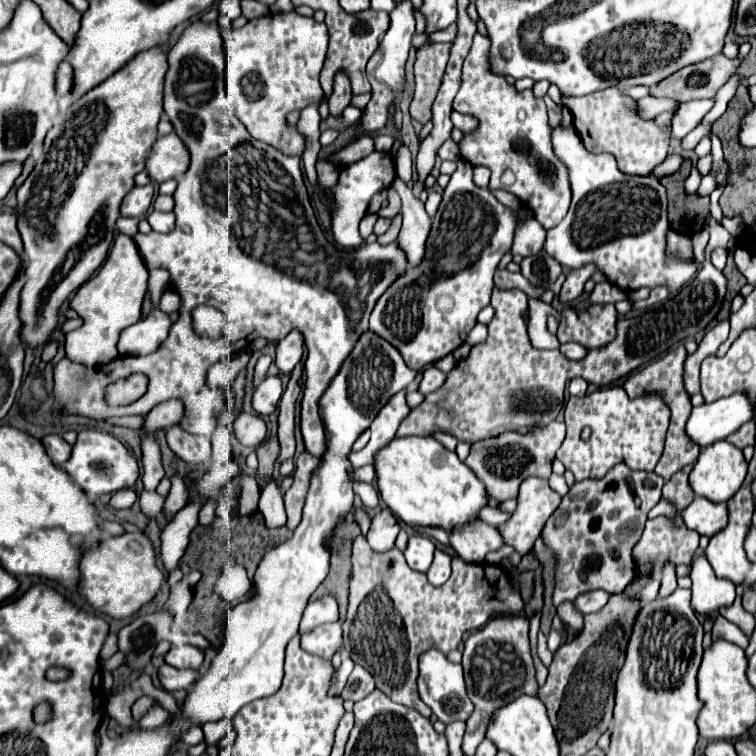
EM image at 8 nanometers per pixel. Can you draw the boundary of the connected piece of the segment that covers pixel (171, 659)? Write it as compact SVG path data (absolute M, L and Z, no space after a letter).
M172 646L166 654L166 664L176 668L198 670L204 662L204 652L196 646Z

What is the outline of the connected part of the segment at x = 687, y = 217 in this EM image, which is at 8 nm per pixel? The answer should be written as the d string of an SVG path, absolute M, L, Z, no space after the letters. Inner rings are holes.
M682 162L678 172L660 178L660 182L668 192L670 226L678 232L694 234L696 222L704 222L704 216L708 214L708 198L684 192L684 178L688 172L690 172L690 162Z

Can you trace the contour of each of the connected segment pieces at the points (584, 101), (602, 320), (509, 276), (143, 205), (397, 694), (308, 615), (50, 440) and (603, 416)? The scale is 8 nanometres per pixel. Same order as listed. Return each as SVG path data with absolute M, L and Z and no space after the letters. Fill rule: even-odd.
M618 88L598 90L580 98L562 98L564 106L570 108L574 116L574 128L582 138L588 152L608 152L618 160L618 168L624 174L648 176L660 162L664 162L670 144L670 132L658 128L652 120L644 122L634 116L632 100L622 96Z
M590 304L584 310L566 306L556 336L561 344L574 341L588 349L604 346L616 336L616 308L612 304Z
M496 268L494 284L500 286L500 288L520 288L520 290L526 292L528 296L536 296L536 298L542 296L542 292L546 290L545 287L542 289L538 288L538 286L532 286L520 272L508 272L506 268L504 268L504 270Z
M146 184L146 186L134 186L122 200L120 206L120 214L122 216L142 216L148 206L152 204L152 196L154 196L154 184Z
M356 536L352 542L352 576L350 576L350 588L348 588L348 612L346 620L342 622L342 634L344 634L344 648L350 654L350 658L364 666L376 680L376 688L382 690L392 702L404 704L408 708L418 710L422 716L430 716L432 710L420 700L418 690L416 690L416 676L418 676L418 656L428 648L428 644L436 644L440 650L450 652L458 648L462 642L462 636L470 630L482 628L494 614L518 614L522 610L524 602L518 592L512 592L508 576L498 568L498 566L482 566L482 564L464 564L458 556L452 558L452 576L448 578L446 584L434 588L428 584L426 574L422 572L412 572L408 568L404 554L400 550L390 550L384 554L372 552L366 536ZM494 572L494 580L490 582L488 576ZM378 584L386 598L392 602L392 606L382 606L378 604Z
M322 596L318 600L308 602L302 622L300 622L300 634L312 630L314 626L320 626L324 622L336 622L340 618L338 614L338 602L334 596Z
M56 434L44 436L44 438L42 438L42 444L44 444L44 448L46 448L46 454L52 458L52 462L54 462L56 466L62 466L62 464L68 460L70 450L72 450L72 446L70 446L66 440L62 440L60 436L56 436Z
M614 384L610 388L600 388L592 394L580 396L580 398L570 396L564 406L564 422L566 422L566 440L562 442L560 450L556 452L556 458L566 466L566 470L570 470L574 474L576 480L586 480L588 476L600 478L600 476L604 476L604 472L608 472L608 468L612 468L612 464L618 464L618 462L628 464L632 470L652 472L656 462L660 460L660 454L664 448L664 436L666 436L666 428L670 422L670 408L658 392L650 392L646 396L638 396L638 398L628 398L622 384ZM586 426L592 430L592 434L588 440L582 440L580 434L582 434L582 428L586 428Z

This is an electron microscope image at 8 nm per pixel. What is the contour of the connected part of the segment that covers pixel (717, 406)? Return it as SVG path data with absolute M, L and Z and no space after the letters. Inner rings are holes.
M738 392L728 398L692 408L692 414L686 422L686 434L692 442L704 448L712 442L724 440L726 436L736 432L736 428L740 428L744 420L750 420L752 416L752 404L748 404L748 400L744 400L744 396L740 396Z

